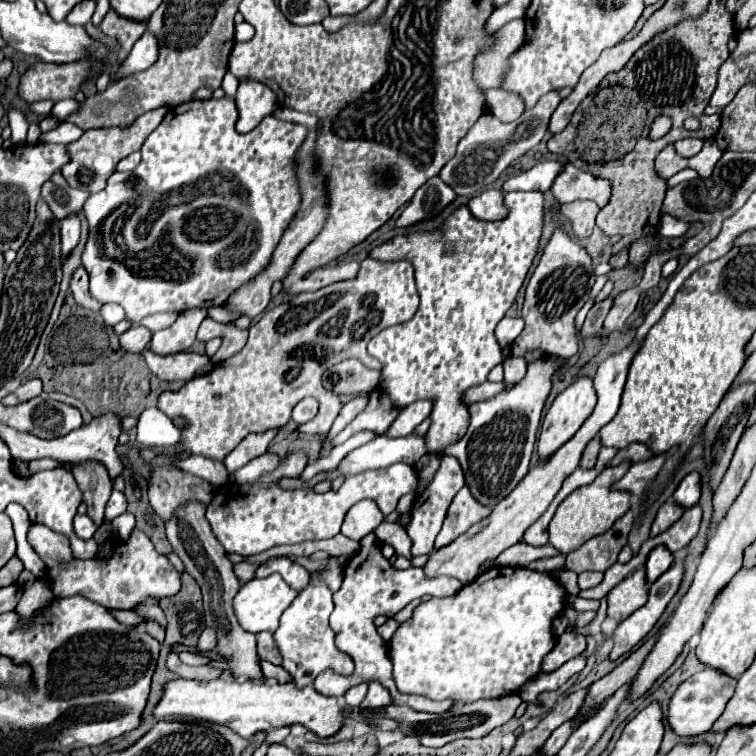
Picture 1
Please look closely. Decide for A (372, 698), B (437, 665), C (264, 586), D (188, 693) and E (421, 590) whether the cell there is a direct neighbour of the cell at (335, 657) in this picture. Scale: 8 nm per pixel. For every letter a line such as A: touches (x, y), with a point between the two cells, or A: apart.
A: apart
B: apart
C: touches (284, 611)
D: touches (302, 687)
E: touches (337, 647)

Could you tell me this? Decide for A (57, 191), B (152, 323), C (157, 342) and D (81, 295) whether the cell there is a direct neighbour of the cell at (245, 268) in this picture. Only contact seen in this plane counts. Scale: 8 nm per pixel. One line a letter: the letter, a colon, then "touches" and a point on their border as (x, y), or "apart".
A: touches (85, 202)
B: touches (157, 313)
C: touches (193, 307)
D: touches (88, 285)

